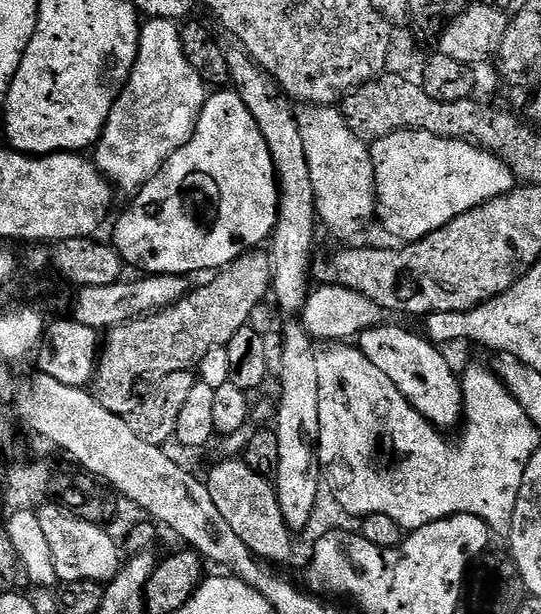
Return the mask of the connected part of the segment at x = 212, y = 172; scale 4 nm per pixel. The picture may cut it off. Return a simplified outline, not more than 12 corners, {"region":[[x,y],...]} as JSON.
{"region":[[233,91],[133,194],[112,244],[147,274],[271,240],[278,178]]}

